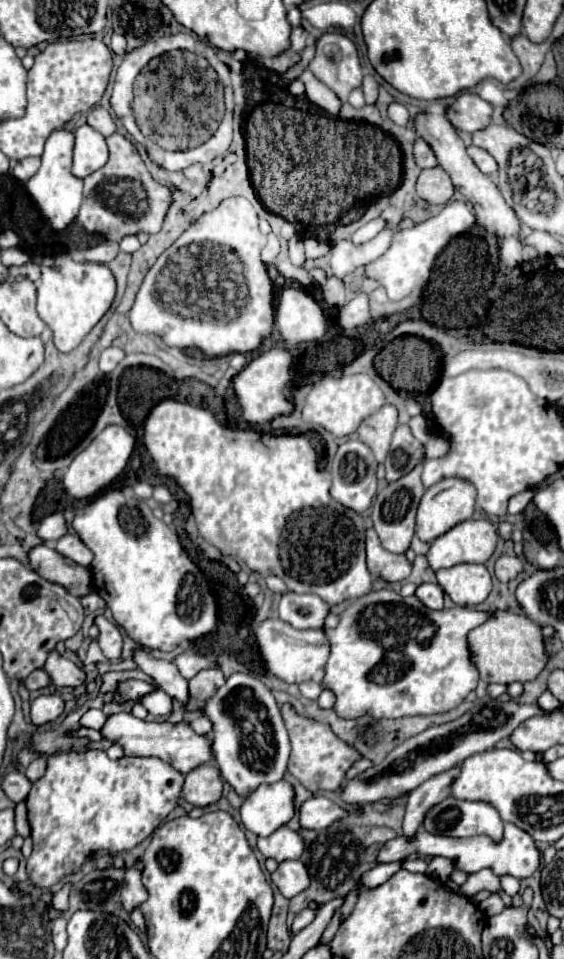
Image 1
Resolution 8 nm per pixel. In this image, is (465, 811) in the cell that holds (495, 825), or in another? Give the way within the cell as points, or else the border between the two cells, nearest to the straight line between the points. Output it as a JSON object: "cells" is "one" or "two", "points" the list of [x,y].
{"cells":"one","points":[[474,809]]}

